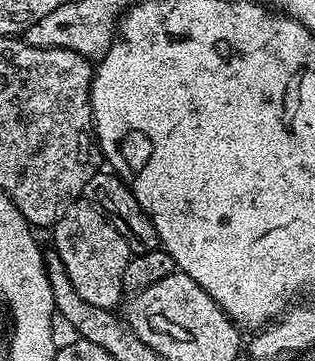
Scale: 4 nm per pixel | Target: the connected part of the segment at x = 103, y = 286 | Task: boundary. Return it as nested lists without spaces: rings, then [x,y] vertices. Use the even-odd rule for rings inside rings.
[[[75,201],[68,204],[52,228],[54,234],[52,250],[58,254],[60,261],[64,261],[64,269],[76,293],[80,293],[80,297],[84,297],[88,305],[114,309],[117,308],[117,303],[121,304],[124,299],[122,282],[131,254],[124,237],[118,238],[118,249],[90,249],[90,247],[110,247],[110,243],[114,243],[116,247],[116,241],[98,241],[100,239],[98,235],[102,235],[100,231],[105,219],[106,217],[93,203]],[[82,239],[90,239],[90,241],[82,241]]]

